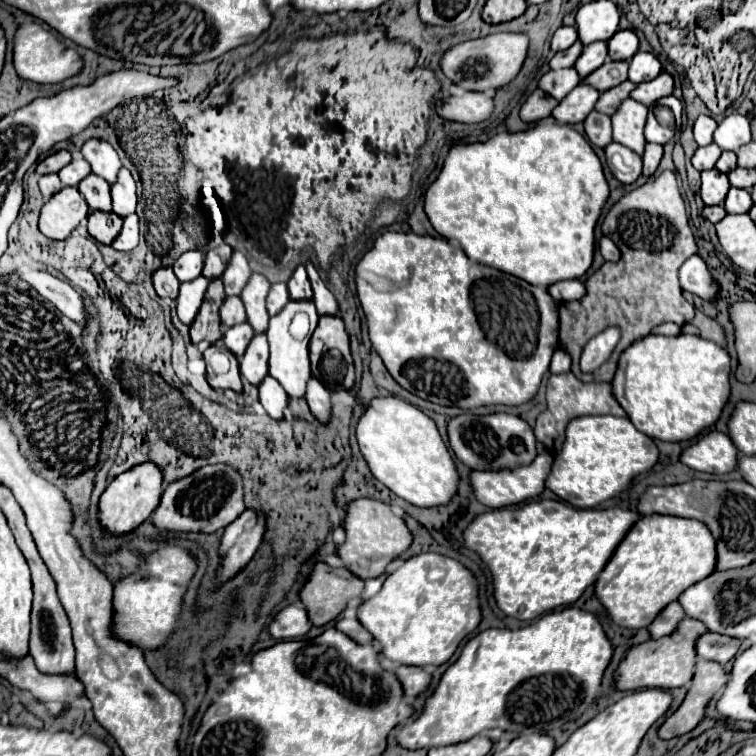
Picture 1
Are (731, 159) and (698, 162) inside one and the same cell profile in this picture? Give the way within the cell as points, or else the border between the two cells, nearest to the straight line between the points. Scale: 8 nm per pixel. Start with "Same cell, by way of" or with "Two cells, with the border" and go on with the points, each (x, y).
Two cells, with the border (714, 169), (717, 160), (721, 157), (722, 151)

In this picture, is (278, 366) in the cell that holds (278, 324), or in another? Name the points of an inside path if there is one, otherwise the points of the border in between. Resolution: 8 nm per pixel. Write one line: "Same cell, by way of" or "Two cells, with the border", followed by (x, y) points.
Same cell, by way of (282, 345)

